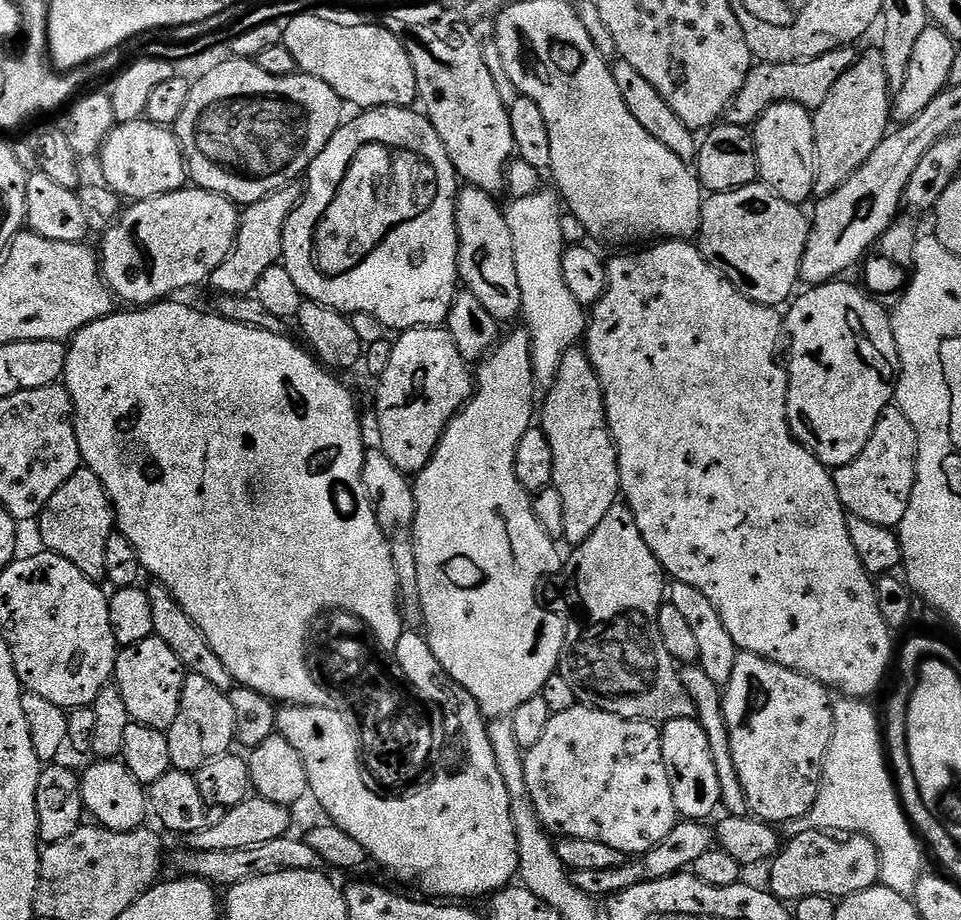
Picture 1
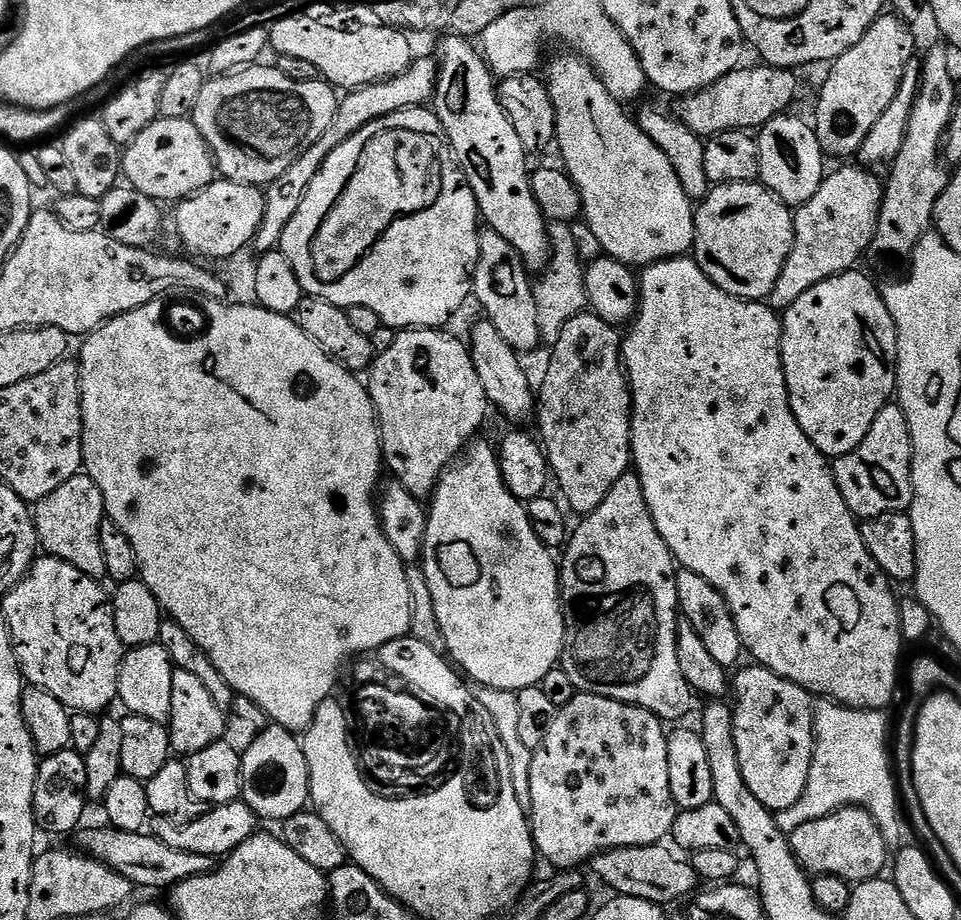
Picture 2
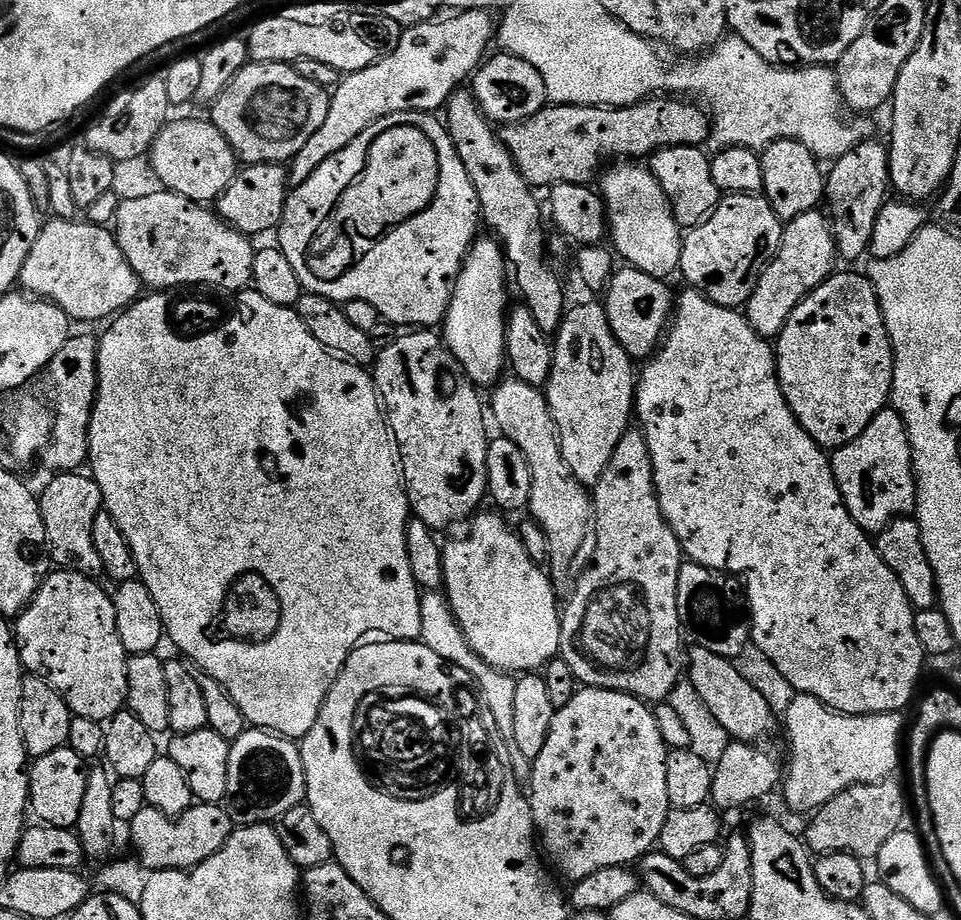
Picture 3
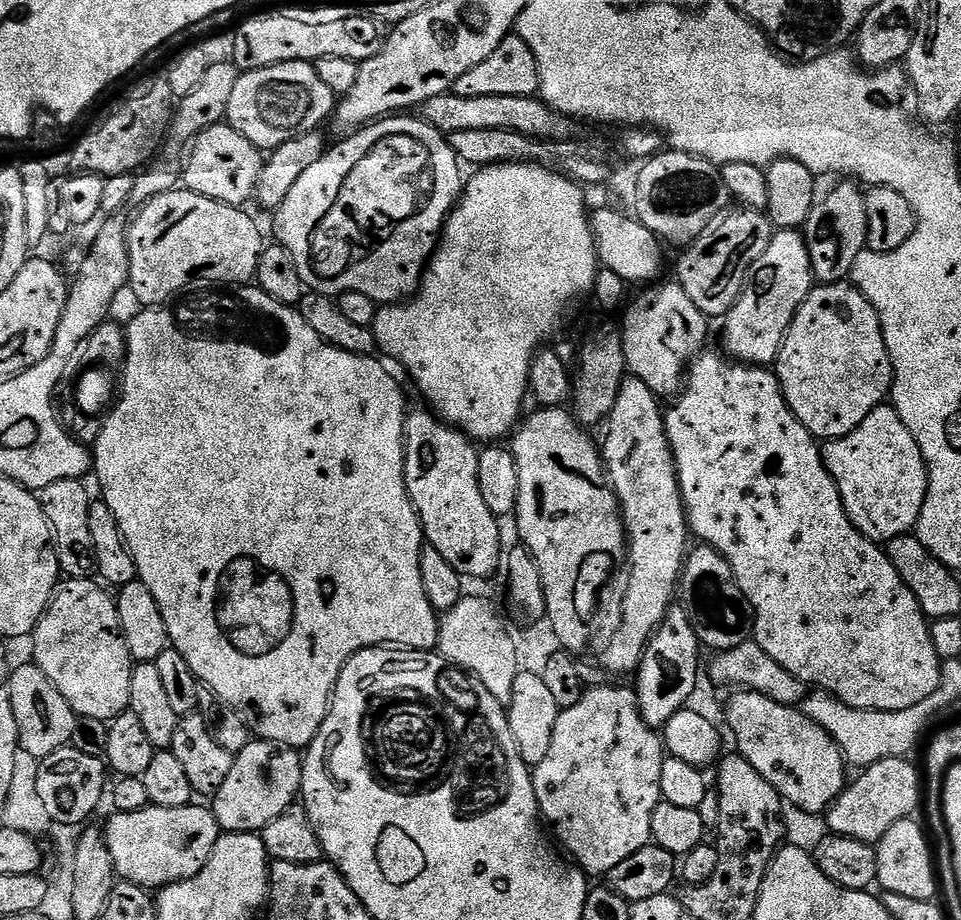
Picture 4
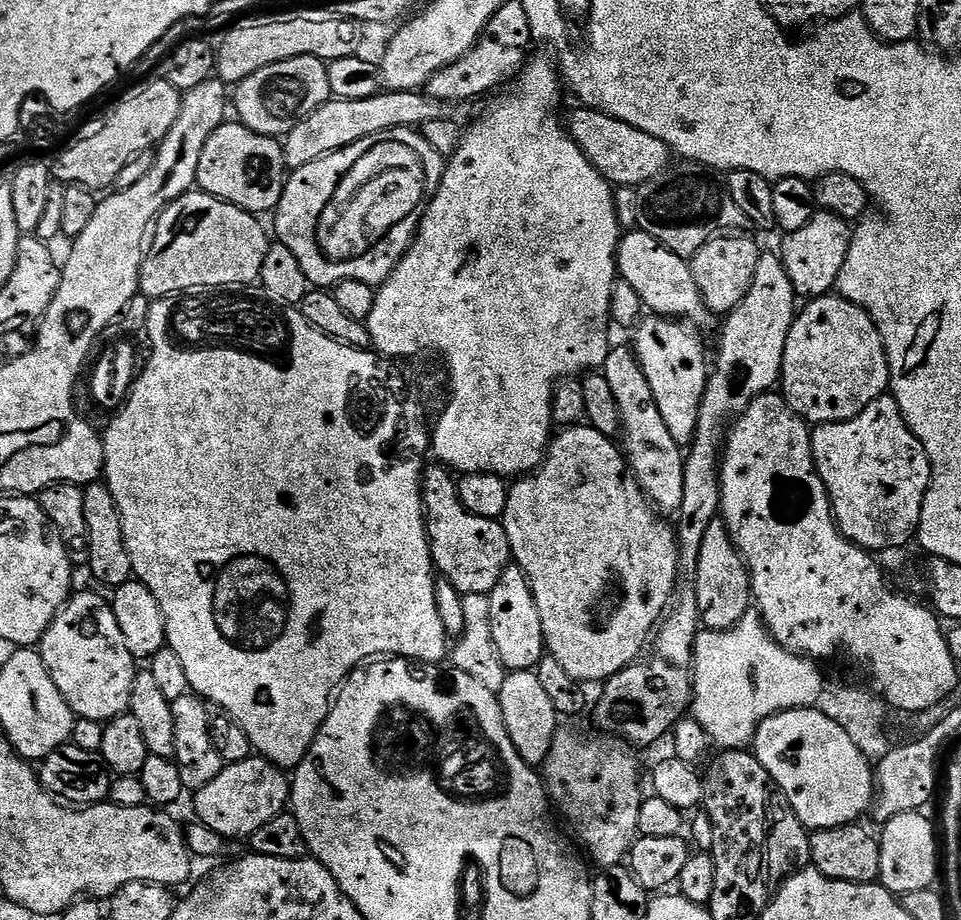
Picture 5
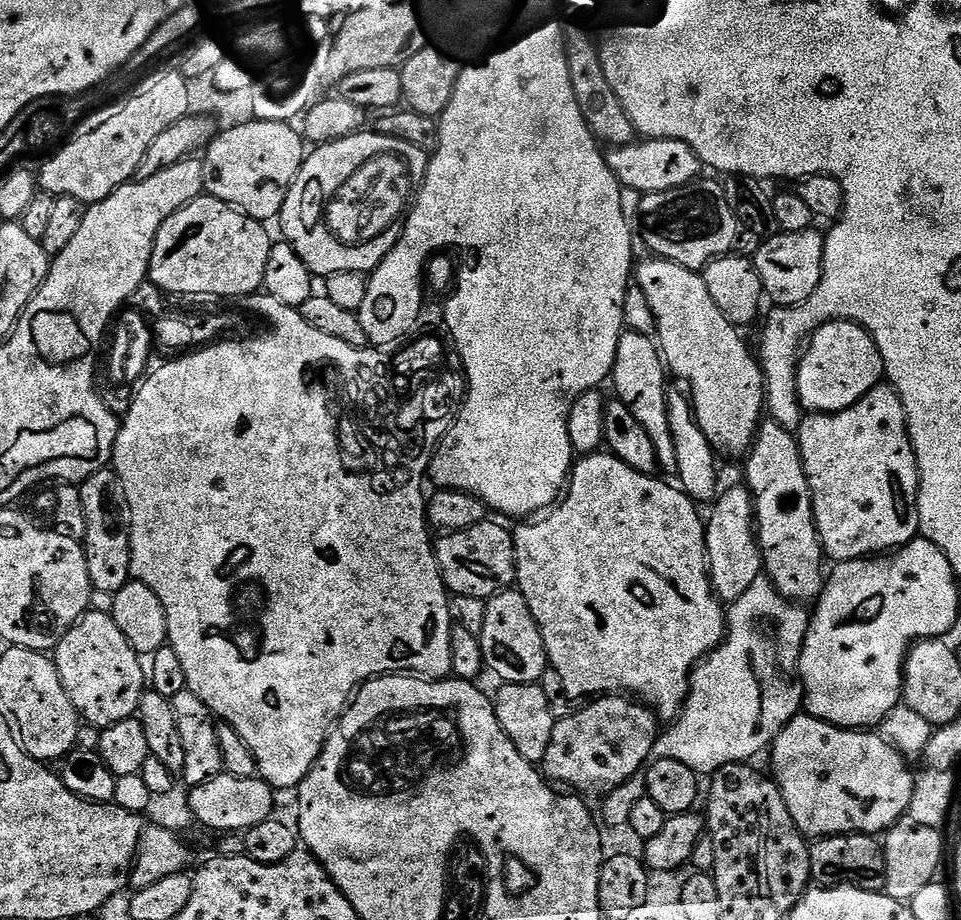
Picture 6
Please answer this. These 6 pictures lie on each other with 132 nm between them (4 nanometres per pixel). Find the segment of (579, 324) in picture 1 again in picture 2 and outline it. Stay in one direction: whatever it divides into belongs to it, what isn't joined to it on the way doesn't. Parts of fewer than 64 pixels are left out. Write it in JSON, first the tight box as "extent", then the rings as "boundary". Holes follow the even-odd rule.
{"extent":[532,223,589,342],"boundary":[[[549,223],[548,237],[552,243],[552,256],[548,260],[547,268],[539,273],[532,293],[534,302],[538,306],[540,339],[544,342],[555,342],[562,334],[563,327],[576,315],[585,311],[589,307],[589,302],[584,285],[585,265],[578,254],[578,246],[574,246],[572,224]]]}

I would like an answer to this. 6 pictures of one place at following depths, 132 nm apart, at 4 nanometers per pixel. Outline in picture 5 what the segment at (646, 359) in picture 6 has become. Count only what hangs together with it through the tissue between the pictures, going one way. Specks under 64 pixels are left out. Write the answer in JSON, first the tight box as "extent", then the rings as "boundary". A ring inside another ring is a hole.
{"extent":[602,347,686,513],"boundary":[[[613,347],[606,358],[602,373],[606,382],[610,384],[611,393],[618,404],[622,437],[624,436],[622,451],[628,467],[639,482],[640,489],[657,509],[665,513],[675,513],[682,506],[686,452],[681,445],[674,442],[670,430],[666,430],[666,422],[662,413],[658,411],[658,402],[654,402],[650,382],[646,382],[646,374],[642,374],[642,366],[635,351],[631,347]]]}

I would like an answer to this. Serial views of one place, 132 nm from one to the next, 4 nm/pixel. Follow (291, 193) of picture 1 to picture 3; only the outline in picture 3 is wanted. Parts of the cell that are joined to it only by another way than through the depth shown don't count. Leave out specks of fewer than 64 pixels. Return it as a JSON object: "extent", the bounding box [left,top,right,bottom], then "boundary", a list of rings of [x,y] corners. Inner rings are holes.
{"extent":[289,8,497,188],"boundary":[[[484,8],[456,12],[447,18],[437,18],[413,28],[403,29],[398,46],[392,53],[379,60],[377,64],[366,66],[366,70],[347,73],[336,85],[328,101],[326,122],[322,122],[319,130],[306,141],[306,146],[302,146],[302,150],[298,150],[298,154],[290,162],[289,185],[292,188],[302,186],[302,182],[306,182],[306,178],[310,178],[310,174],[314,174],[314,170],[318,170],[318,166],[322,166],[322,162],[326,162],[326,158],[330,158],[334,154],[338,154],[338,150],[350,146],[350,142],[354,142],[354,138],[358,138],[358,134],[362,134],[362,130],[366,130],[374,122],[378,122],[390,114],[399,112],[439,113],[439,108],[441,111],[447,105],[449,98],[463,85],[460,83],[464,79],[465,83],[484,63],[490,52],[488,47],[494,44],[497,32],[497,21],[494,16],[492,20],[491,14]]]}

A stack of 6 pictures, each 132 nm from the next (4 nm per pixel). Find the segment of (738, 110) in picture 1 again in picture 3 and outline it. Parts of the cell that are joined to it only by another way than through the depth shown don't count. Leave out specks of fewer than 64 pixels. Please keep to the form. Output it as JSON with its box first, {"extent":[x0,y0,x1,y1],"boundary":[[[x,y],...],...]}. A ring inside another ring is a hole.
{"extent":[498,94,712,190],"boundary":[[[672,94],[650,96],[629,108],[587,108],[577,104],[549,103],[542,110],[538,110],[538,114],[522,122],[503,125],[498,132],[500,141],[514,158],[522,178],[536,190],[551,190],[559,184],[588,186],[593,183],[591,180],[596,175],[596,179],[601,175],[605,167],[604,160],[616,162],[627,158],[636,162],[641,158],[651,158],[654,153],[664,148],[698,148],[709,143],[711,134],[712,122],[709,113],[699,103],[688,98],[677,98]]]}

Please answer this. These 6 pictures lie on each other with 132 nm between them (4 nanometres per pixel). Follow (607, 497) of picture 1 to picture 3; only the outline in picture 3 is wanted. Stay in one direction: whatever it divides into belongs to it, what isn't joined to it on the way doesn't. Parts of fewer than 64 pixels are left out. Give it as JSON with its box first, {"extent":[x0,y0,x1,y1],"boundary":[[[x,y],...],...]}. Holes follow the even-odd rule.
{"extent":[544,302,638,486],"boundary":[[[586,302],[565,313],[560,329],[554,336],[551,376],[544,393],[551,408],[551,416],[555,420],[557,435],[560,437],[560,448],[567,465],[578,479],[586,486],[599,483],[600,477],[609,465],[618,442],[629,431],[630,418],[633,419],[635,409],[636,385],[638,376],[635,363],[610,326],[609,316],[603,303]]]}

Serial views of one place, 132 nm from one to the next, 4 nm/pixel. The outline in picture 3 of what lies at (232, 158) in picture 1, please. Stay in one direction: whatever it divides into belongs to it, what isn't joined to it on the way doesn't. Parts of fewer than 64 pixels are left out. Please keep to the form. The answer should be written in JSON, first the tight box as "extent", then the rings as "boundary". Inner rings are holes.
{"extent":[210,62,329,165],"boundary":[[[250,62],[211,105],[210,119],[245,165],[291,162],[326,122],[329,93],[302,78],[291,64]]]}

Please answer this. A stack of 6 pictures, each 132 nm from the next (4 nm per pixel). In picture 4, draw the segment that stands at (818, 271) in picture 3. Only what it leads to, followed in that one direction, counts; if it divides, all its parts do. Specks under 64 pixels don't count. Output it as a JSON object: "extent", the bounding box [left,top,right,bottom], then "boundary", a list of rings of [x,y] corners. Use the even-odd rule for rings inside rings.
{"extent":[723,228,813,366],"boundary":[[[794,228],[773,231],[766,254],[754,262],[736,305],[723,317],[723,351],[736,362],[753,366],[775,365],[790,326],[813,287],[810,250],[804,241],[803,231]]]}

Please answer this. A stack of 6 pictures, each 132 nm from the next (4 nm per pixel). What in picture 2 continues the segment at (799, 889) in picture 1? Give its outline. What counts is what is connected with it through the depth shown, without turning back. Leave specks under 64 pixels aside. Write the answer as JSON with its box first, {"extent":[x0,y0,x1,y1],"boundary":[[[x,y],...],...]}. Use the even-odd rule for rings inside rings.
{"extent":[790,808,890,886],"boundary":[[[839,808],[826,814],[826,818],[802,822],[802,826],[790,834],[790,839],[792,852],[805,872],[812,876],[837,876],[853,886],[863,880],[877,879],[890,860],[889,841],[864,808]]]}

